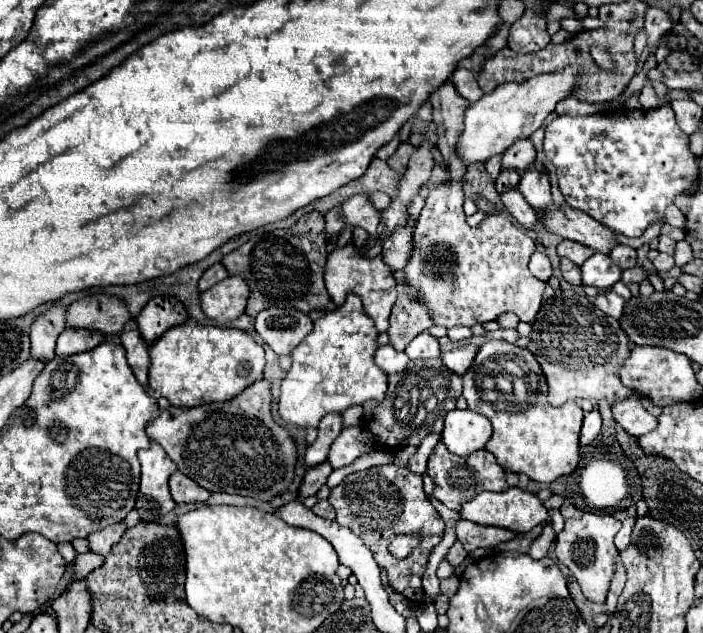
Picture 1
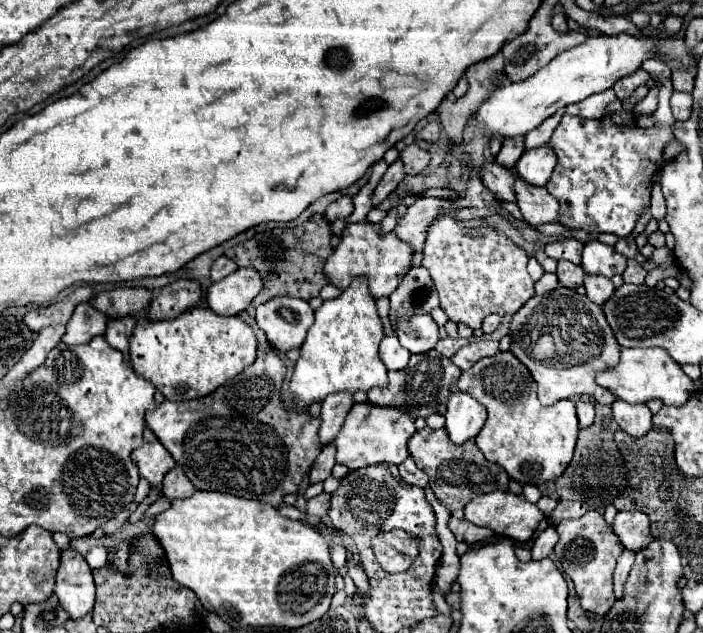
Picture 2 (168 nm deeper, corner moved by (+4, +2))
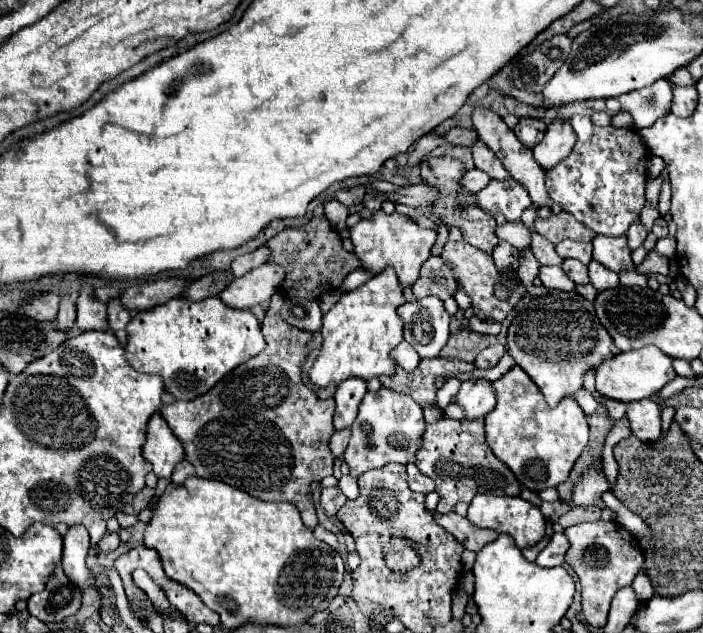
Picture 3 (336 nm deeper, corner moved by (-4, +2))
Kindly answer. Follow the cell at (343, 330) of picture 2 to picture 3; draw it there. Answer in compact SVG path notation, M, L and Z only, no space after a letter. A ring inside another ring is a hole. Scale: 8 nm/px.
M390 267L358 289L344 293L322 317L322 349L308 371L312 385L324 389L330 383L340 385L352 377L370 381L372 377L392 375L396 371L396 363L390 357L390 351L402 341L402 319L396 315L396 307L402 303L406 303L406 299L402 297L402 287Z

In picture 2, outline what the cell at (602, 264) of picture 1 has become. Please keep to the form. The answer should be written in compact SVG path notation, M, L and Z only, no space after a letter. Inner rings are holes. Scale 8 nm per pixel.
M590 241L584 245L582 253L582 267L590 275L604 275L604 277L614 277L622 275L626 269L626 257L616 253L614 247L600 243L600 241Z

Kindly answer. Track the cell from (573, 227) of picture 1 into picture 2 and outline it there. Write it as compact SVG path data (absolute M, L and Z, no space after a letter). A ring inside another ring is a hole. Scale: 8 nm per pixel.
M514 175L514 193L516 203L522 211L522 217L528 225L544 225L544 223L558 223L558 201L544 189L526 183L524 179Z

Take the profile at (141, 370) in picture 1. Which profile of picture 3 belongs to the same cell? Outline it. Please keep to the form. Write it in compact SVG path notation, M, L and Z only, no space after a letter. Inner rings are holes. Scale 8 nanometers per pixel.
M120 299L108 301L108 323L110 323L110 329L114 331L114 335L118 337L122 347L126 345L126 325L130 323L130 319L132 319L132 311L124 309Z

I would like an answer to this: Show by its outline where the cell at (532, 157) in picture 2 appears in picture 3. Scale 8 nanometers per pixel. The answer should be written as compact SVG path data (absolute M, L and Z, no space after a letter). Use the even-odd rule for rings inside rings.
M556 119L548 125L544 139L532 149L532 153L536 163L548 171L570 155L574 143L576 143L576 133L572 131L570 123Z

